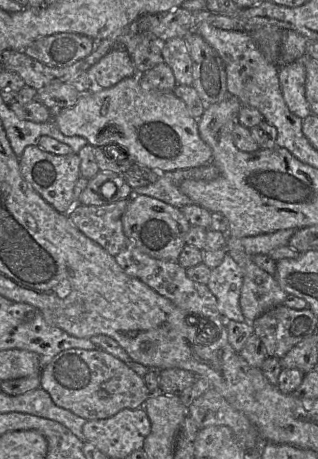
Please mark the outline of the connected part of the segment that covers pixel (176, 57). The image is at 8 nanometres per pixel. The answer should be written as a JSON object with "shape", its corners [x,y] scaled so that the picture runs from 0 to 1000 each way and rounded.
{"shape":[[[550,81],[506,94],[516,135],[541,150],[557,185],[607,183],[607,135],[579,83]]]}

